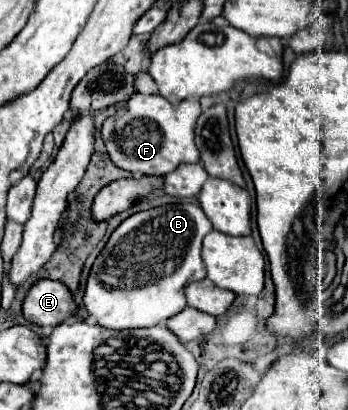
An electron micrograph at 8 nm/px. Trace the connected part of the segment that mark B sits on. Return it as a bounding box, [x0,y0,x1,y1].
[83,202,213,330]

